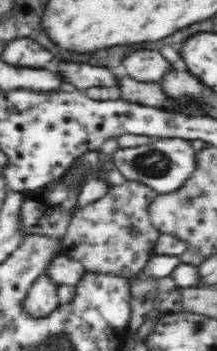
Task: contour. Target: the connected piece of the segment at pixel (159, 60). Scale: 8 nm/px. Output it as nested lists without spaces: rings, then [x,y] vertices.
[[[137,51],[125,59],[125,67],[129,71],[129,78],[143,83],[161,83],[167,75],[179,70],[159,51]]]

